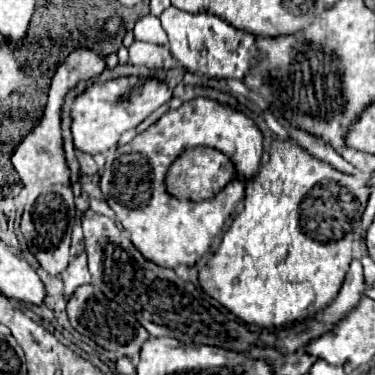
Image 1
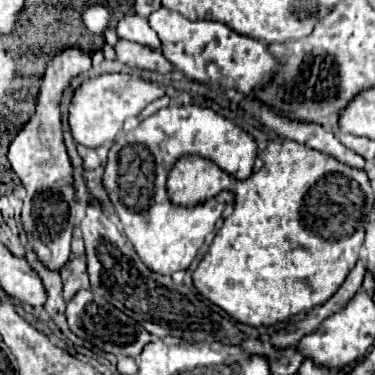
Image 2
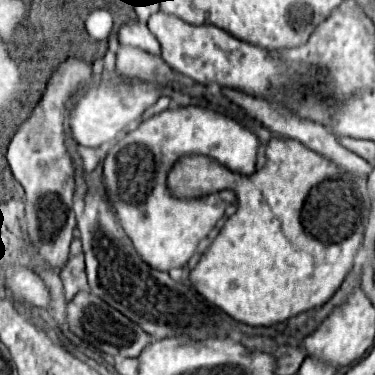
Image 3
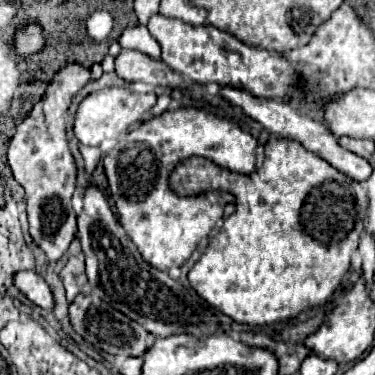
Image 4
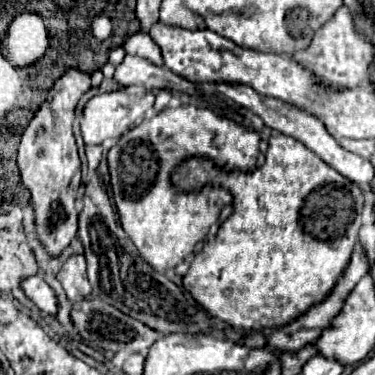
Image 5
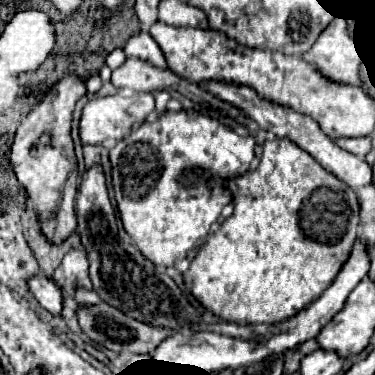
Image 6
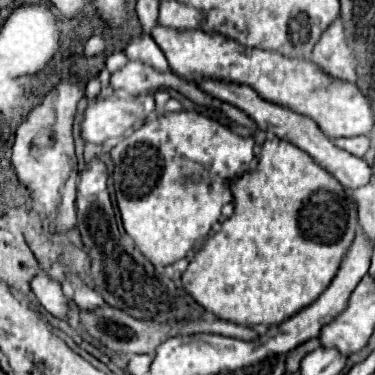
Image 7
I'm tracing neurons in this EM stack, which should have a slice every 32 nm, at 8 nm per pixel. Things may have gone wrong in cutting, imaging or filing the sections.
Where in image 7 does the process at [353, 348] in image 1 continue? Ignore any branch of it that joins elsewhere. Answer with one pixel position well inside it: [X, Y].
[352, 330]

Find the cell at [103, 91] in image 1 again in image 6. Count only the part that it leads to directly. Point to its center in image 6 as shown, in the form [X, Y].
[106, 117]

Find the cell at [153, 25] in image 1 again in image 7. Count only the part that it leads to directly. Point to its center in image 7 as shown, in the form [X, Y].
[144, 50]

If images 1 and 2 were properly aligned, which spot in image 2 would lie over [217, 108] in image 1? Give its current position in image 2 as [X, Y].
[216, 120]

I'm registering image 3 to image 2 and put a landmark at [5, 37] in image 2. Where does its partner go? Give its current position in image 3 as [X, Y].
[11, 45]

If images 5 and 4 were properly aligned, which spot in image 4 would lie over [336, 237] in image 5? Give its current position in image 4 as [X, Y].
[335, 241]

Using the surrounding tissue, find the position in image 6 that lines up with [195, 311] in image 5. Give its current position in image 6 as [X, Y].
[198, 309]

